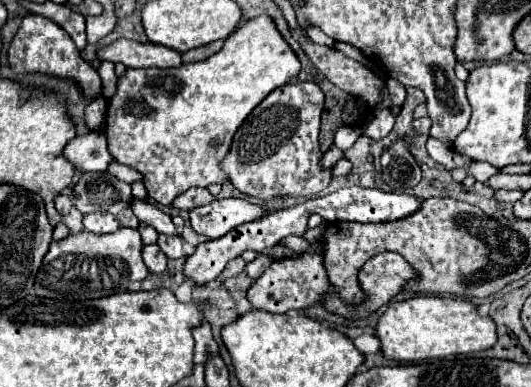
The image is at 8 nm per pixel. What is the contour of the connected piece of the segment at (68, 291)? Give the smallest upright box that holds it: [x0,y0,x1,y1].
[35,227,149,299]

